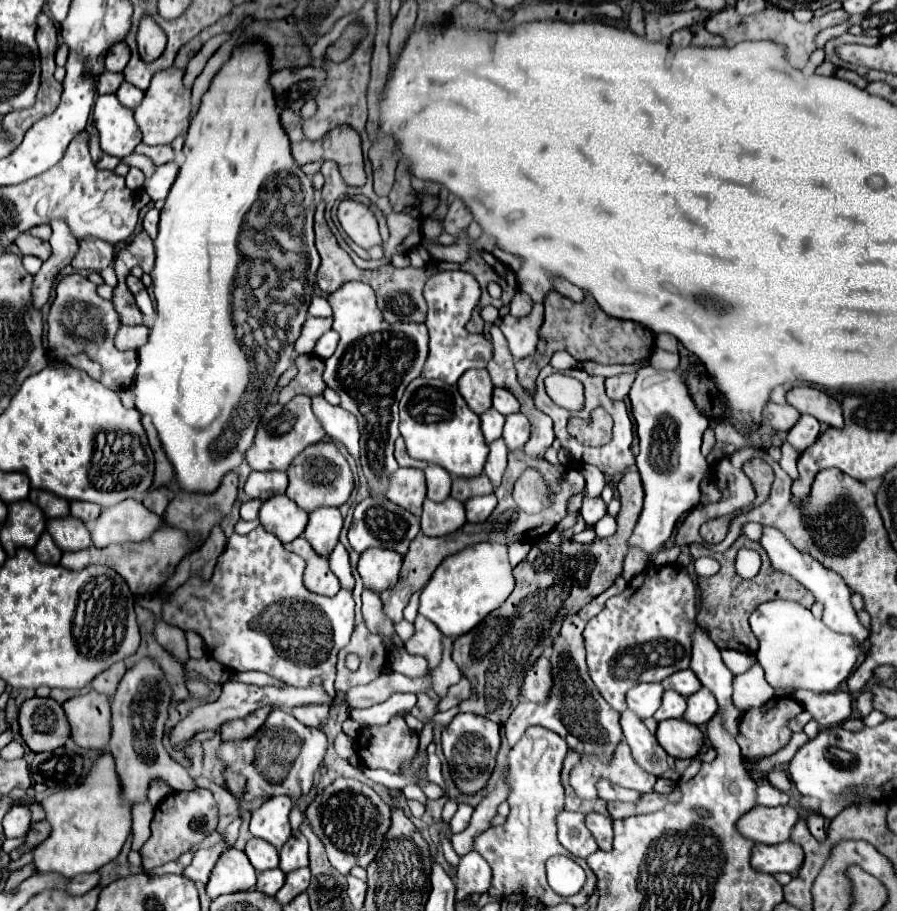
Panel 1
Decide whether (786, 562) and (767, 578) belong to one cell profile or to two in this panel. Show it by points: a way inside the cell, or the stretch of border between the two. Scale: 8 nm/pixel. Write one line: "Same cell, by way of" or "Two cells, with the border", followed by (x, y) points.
Two cells, with the border (760, 541), (767, 556), (769, 556), (773, 568), (783, 572), (783, 574), (792, 576), (799, 584), (810, 590), (816, 600)

